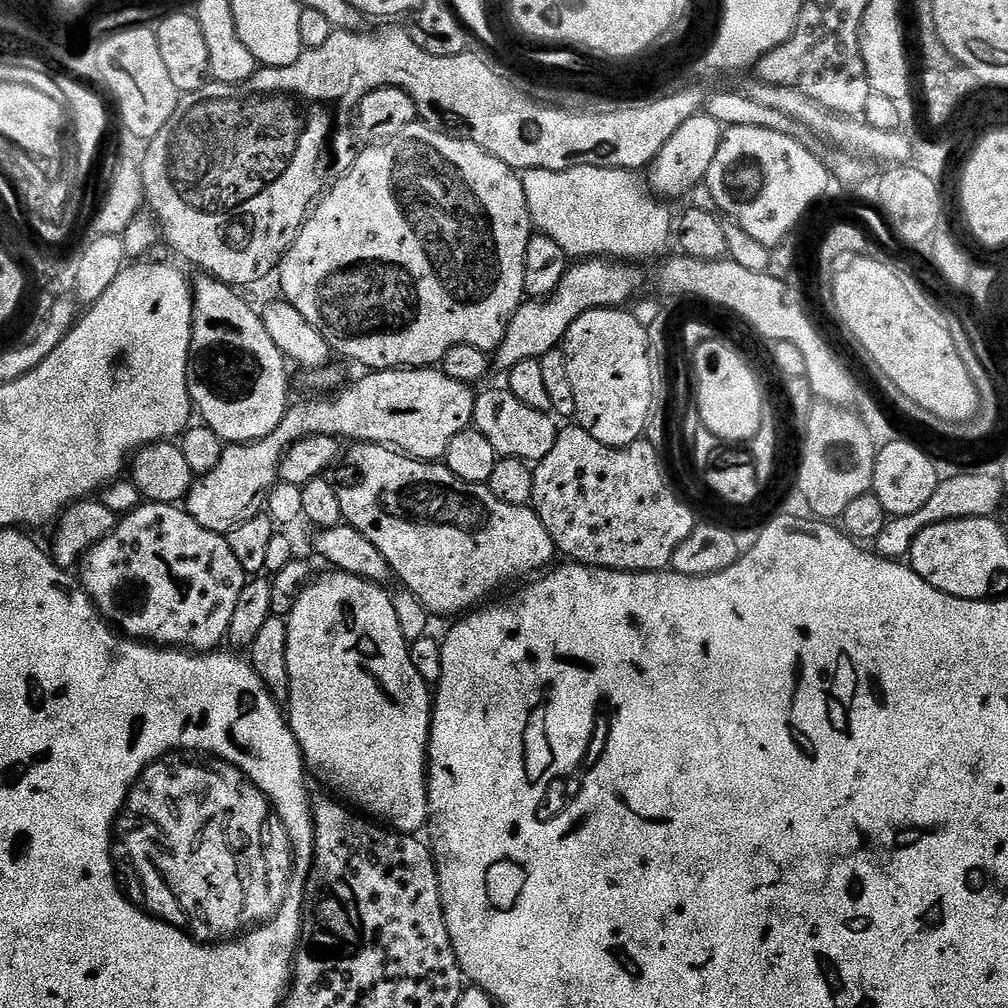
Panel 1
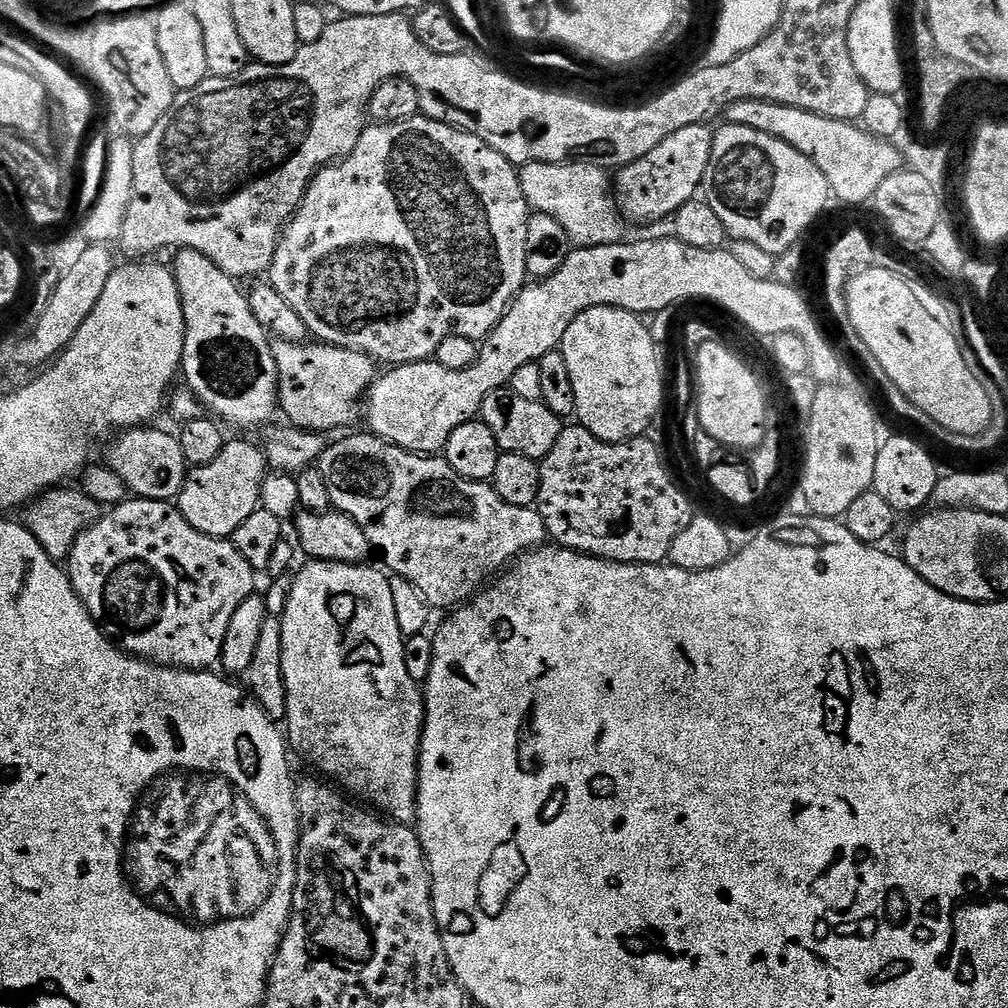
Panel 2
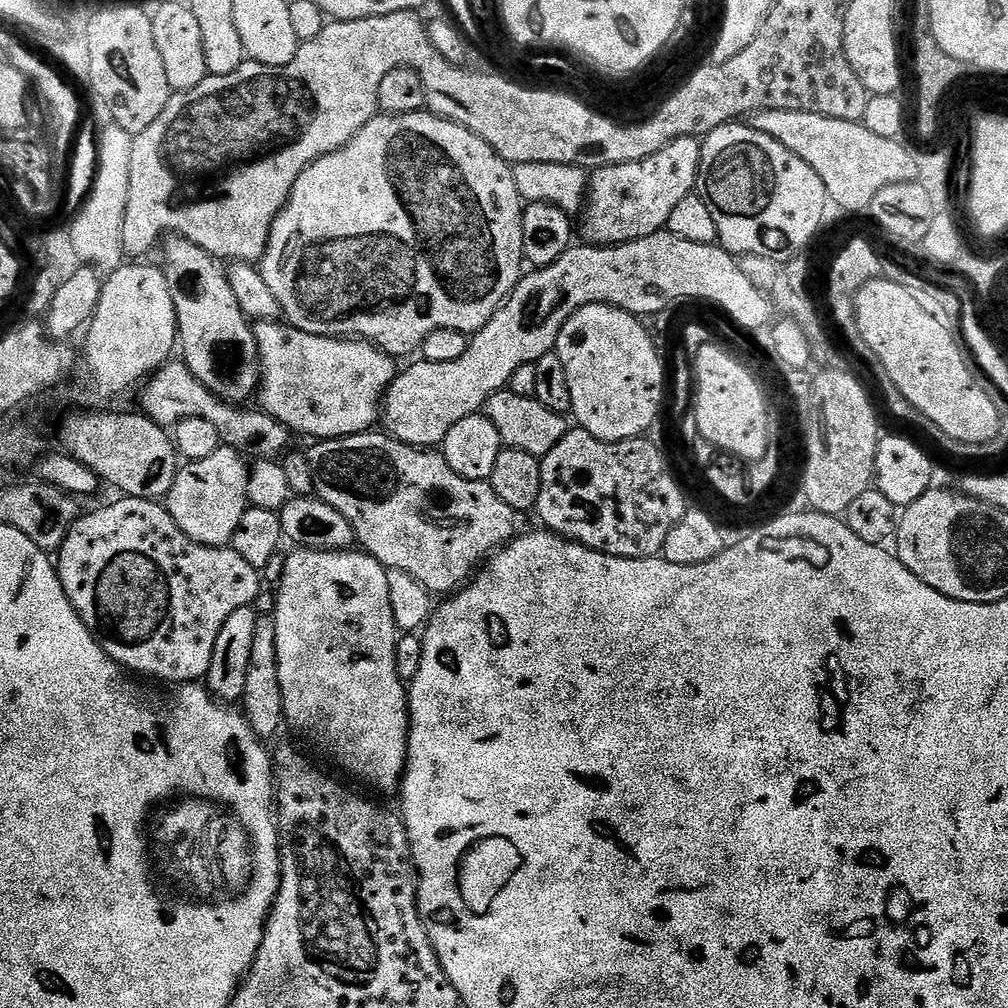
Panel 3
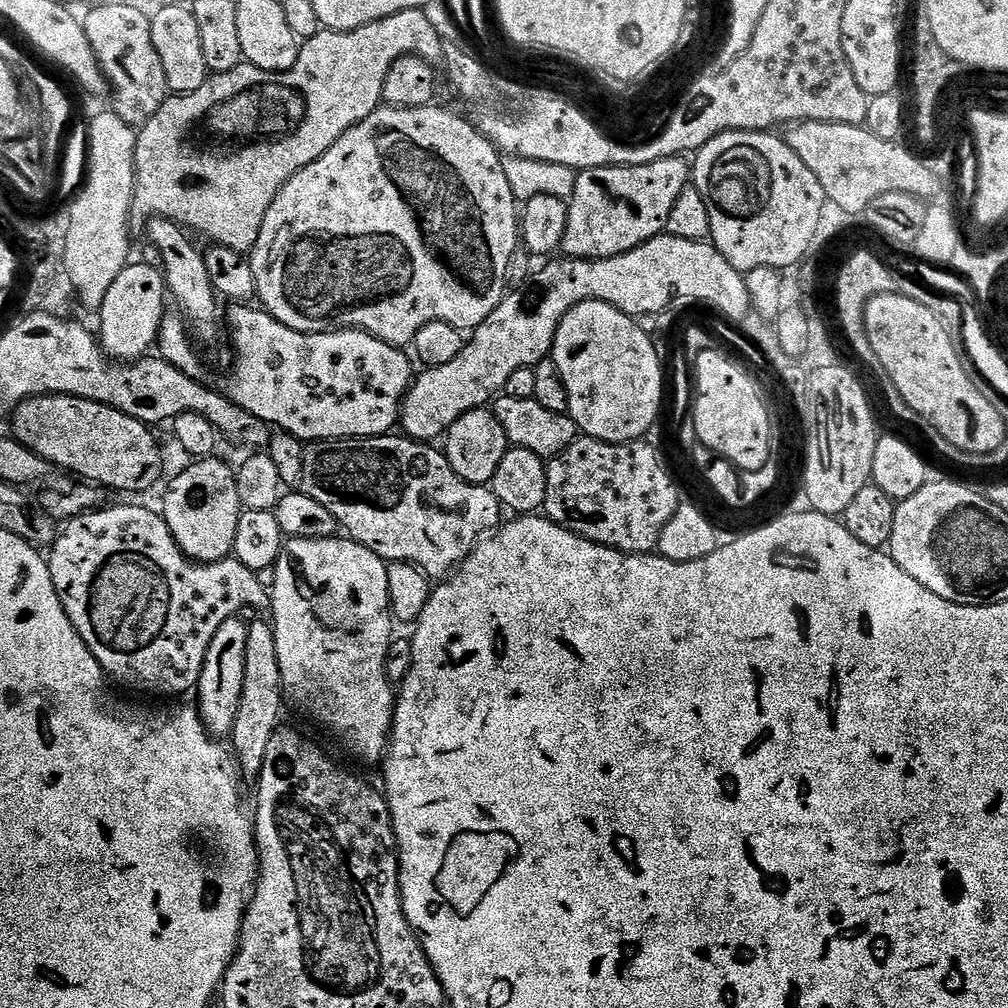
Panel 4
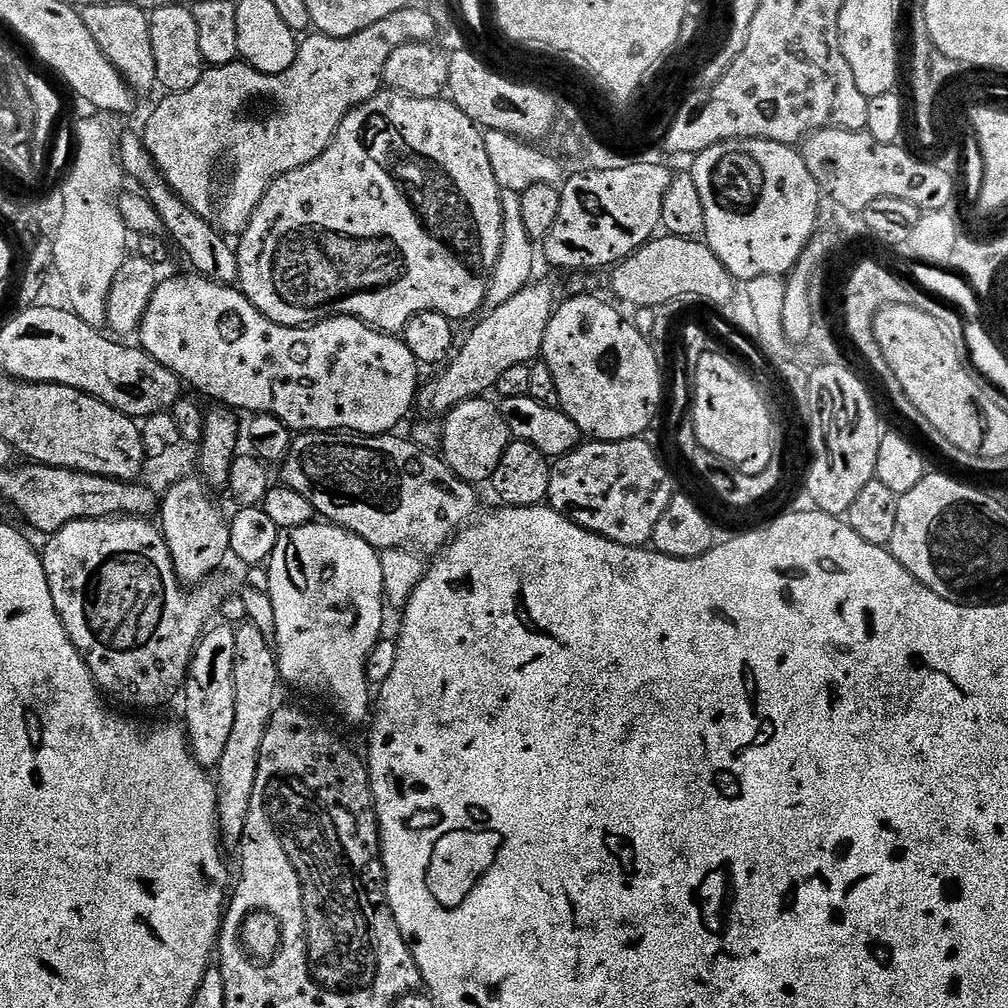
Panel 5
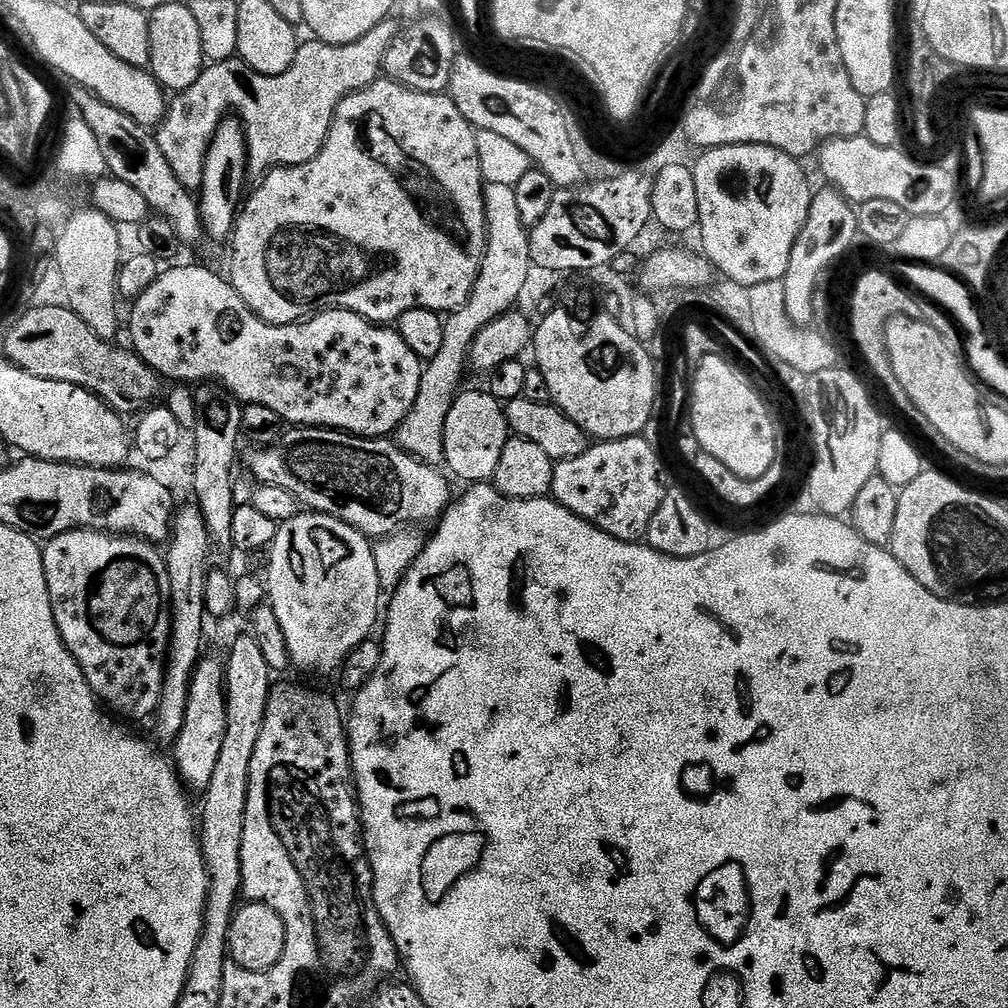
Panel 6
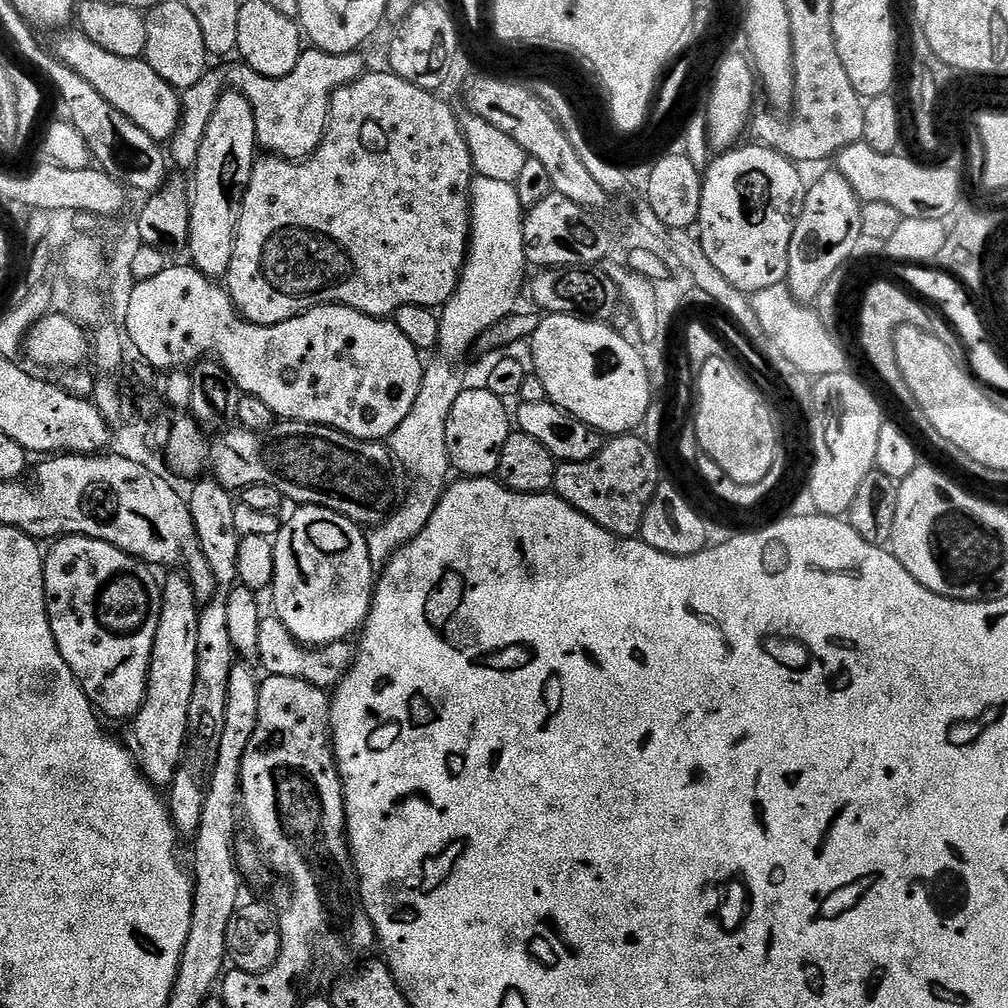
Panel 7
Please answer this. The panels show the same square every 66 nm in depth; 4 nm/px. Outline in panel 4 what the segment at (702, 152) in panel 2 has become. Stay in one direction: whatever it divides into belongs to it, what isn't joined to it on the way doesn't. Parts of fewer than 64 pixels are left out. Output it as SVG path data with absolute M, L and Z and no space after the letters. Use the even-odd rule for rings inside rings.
M684 156L662 158L646 166L629 168L585 168L577 171L572 195L567 197L566 230L560 242L565 257L574 260L605 260L626 254L638 245L661 235L668 227L675 199L690 184L690 164Z

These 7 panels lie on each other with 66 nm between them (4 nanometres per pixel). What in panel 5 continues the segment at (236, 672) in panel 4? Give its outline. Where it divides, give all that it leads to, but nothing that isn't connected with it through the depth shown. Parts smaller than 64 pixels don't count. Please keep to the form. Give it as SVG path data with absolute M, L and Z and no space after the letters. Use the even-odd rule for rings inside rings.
M209 627L196 645L196 653L192 656L192 664L188 667L188 678L182 689L184 696L184 720L188 746L192 749L192 757L203 768L212 770L220 763L222 754L226 750L226 742L230 739L230 729L234 726L234 638L236 628Z

